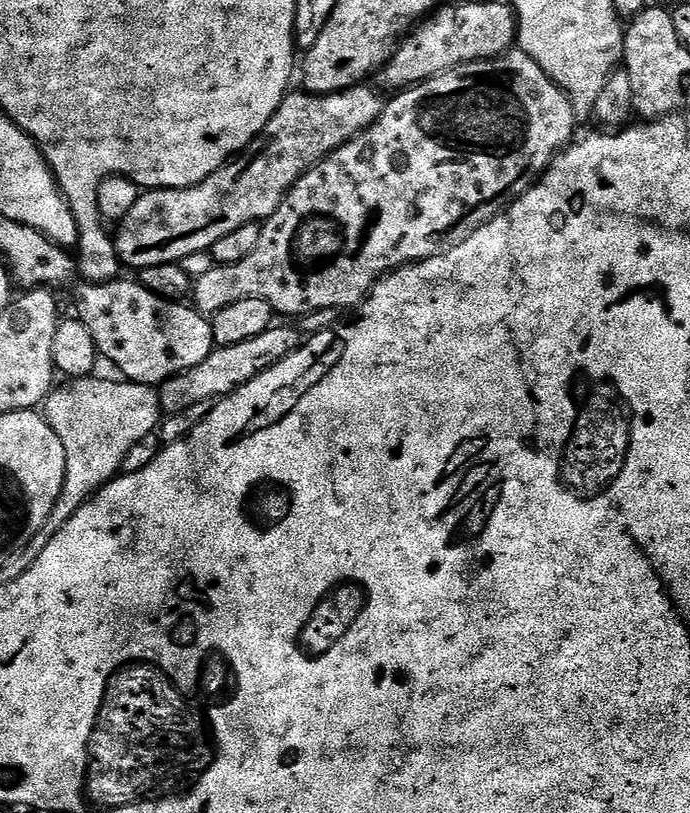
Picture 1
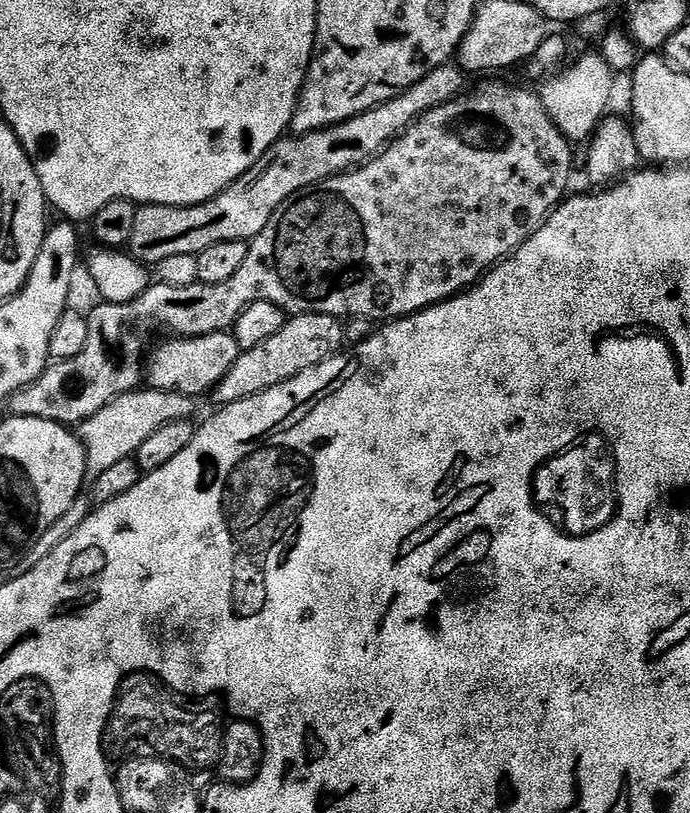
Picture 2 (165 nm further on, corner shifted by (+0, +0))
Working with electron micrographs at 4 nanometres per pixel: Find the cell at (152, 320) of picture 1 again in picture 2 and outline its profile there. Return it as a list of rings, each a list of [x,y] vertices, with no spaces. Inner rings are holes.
[[[231,331],[168,338],[165,344],[160,344],[153,350],[152,356],[150,352],[150,359],[146,364],[146,380],[160,392],[173,392],[193,398],[207,397],[218,386],[218,382],[222,382],[222,378],[230,374],[230,366],[238,362],[241,351]]]

